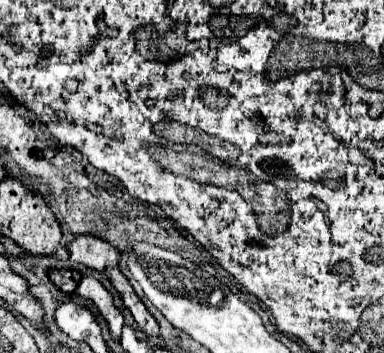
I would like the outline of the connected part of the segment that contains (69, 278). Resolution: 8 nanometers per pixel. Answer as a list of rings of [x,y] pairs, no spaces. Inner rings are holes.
[[[52,270],[50,272],[50,282],[58,288],[58,290],[62,290],[64,294],[72,294],[76,288],[78,288],[78,284],[80,284],[80,274],[78,272],[72,272],[72,270]]]

